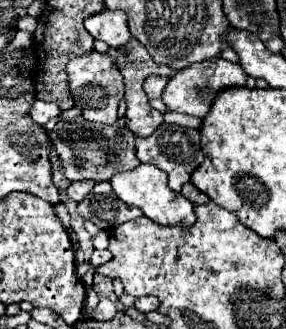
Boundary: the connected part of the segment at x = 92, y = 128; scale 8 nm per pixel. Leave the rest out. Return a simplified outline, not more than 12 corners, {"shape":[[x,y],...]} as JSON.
{"shape":[[124,120],[58,122],[68,180],[110,180],[140,164]]}

